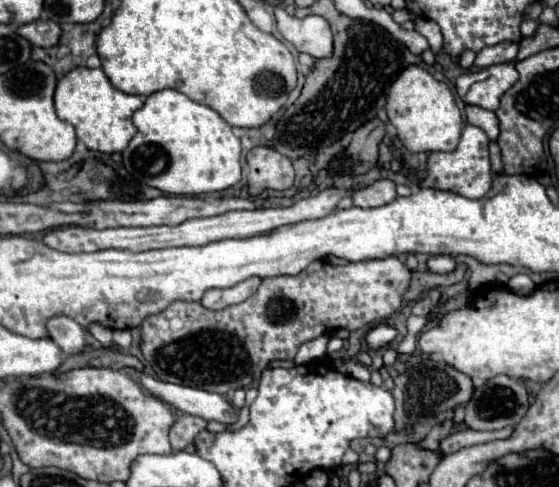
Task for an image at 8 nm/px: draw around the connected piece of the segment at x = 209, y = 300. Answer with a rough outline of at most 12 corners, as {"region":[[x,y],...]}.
{"region":[[248,278],[234,288],[208,290],[202,306],[220,310],[240,304],[256,292],[260,278]]}

